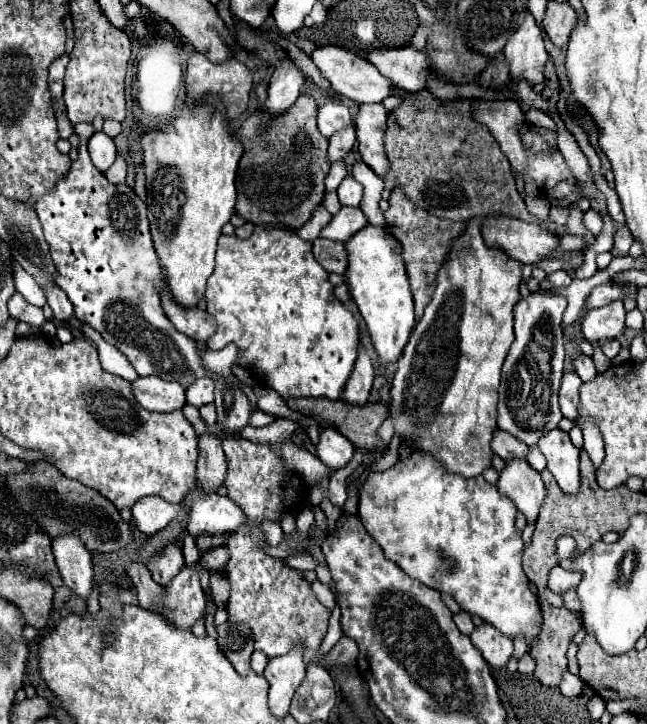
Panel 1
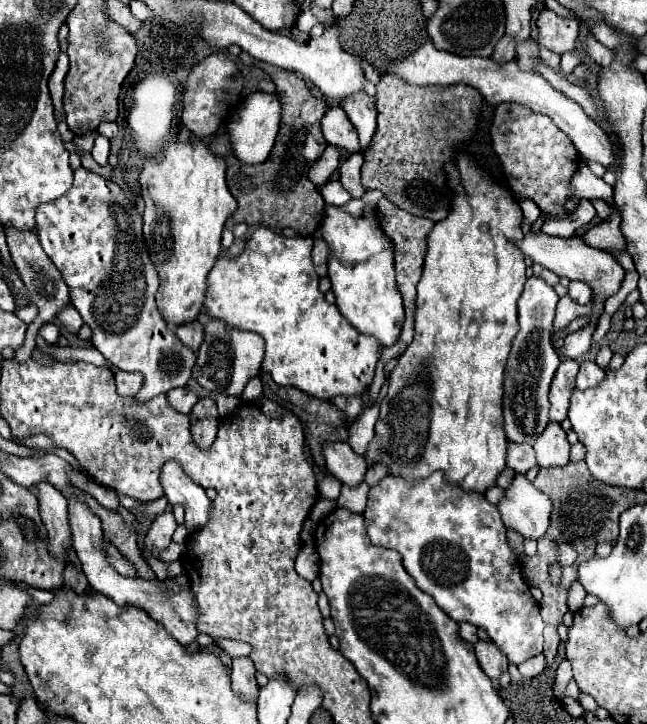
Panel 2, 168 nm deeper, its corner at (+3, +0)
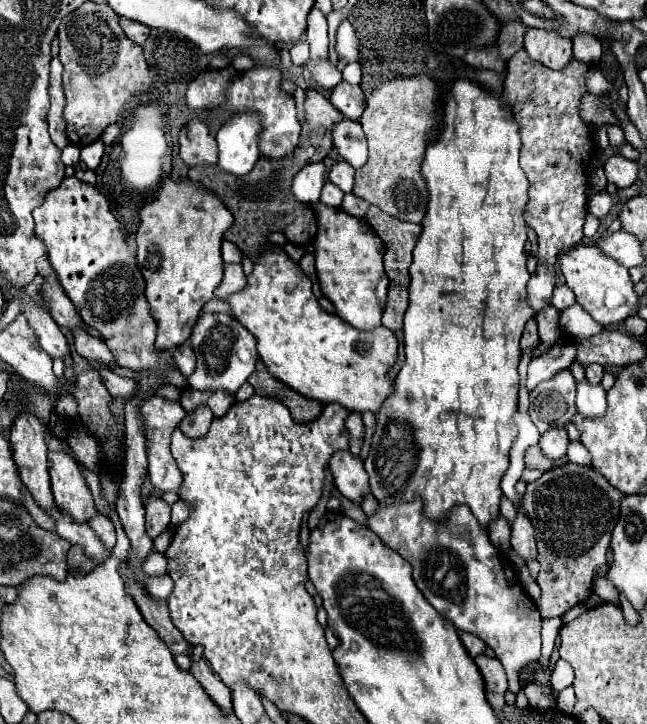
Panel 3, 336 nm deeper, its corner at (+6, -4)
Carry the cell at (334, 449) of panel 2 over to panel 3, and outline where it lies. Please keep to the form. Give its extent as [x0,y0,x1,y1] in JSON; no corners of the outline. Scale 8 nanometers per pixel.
[330,450,370,504]

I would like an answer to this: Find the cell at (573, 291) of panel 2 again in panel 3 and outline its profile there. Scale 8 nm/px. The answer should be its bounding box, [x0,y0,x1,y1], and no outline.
[550,284,576,310]

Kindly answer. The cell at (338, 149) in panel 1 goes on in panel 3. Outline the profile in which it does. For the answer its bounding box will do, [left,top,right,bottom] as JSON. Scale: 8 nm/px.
[292,162,324,204]

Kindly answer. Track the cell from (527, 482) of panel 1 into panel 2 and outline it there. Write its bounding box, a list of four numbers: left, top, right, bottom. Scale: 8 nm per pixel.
[497,474,551,540]

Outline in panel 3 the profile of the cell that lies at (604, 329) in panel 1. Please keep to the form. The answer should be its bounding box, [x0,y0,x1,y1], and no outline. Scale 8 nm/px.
[526,342,576,392]

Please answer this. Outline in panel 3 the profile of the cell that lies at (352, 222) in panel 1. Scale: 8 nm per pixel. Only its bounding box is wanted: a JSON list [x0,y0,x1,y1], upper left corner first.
[342,194,368,218]

